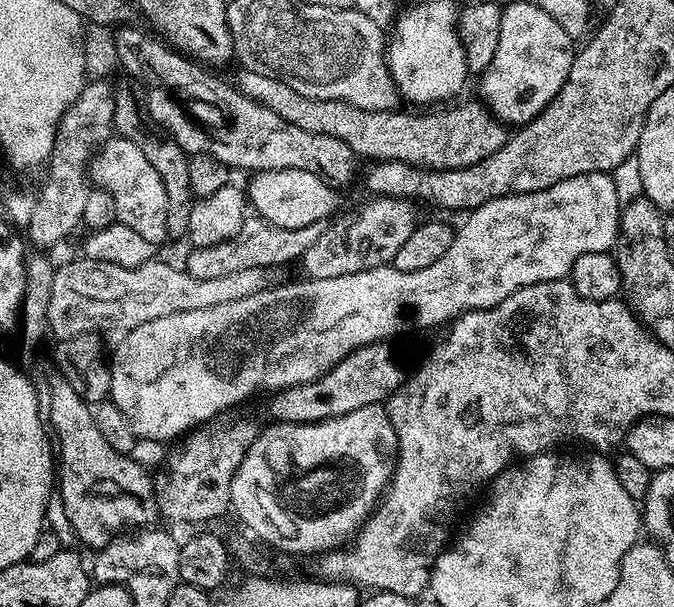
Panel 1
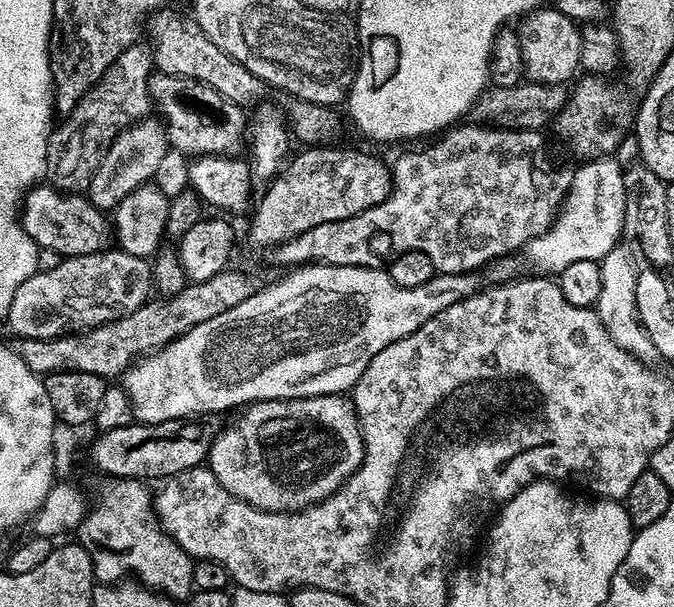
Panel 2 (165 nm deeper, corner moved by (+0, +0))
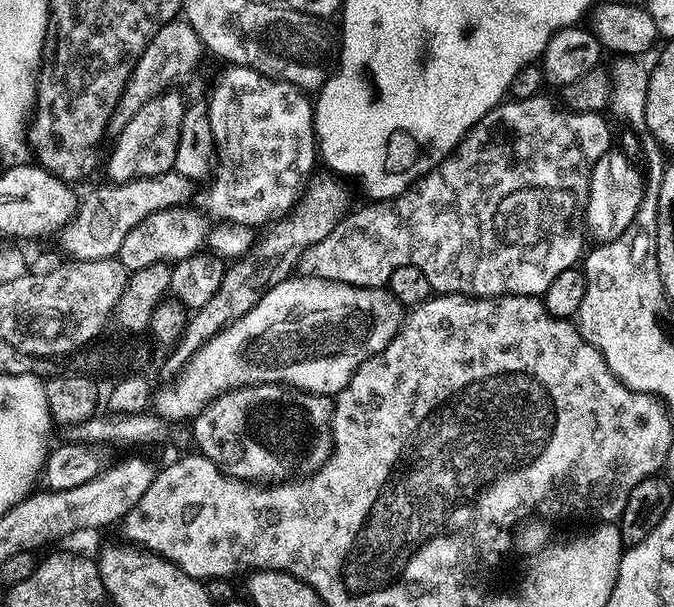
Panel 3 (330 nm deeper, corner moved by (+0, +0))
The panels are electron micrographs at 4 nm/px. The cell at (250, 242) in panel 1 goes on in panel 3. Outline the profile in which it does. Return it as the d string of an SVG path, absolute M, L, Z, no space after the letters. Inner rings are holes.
M548 94L525 100L509 99L507 102L500 103L466 133L463 142L437 168L431 168L408 191L387 202L371 203L368 206L370 208L362 208L358 212L349 211L338 222L338 226L334 226L334 230L330 230L330 234L322 238L322 242L310 246L300 256L299 275L317 276L323 280L342 282L355 288L382 288L387 285L390 274L394 274L394 270L398 270L400 266L416 266L418 270L422 270L422 274L426 274L433 293L436 294L455 294L465 298L540 296L546 290L546 286L550 286L550 282L554 282L554 278L562 274L562 270L577 267L585 255L584 232L586 233L590 178L598 158L607 154L614 144L614 136L612 140L612 132L608 129L607 122L603 120L605 117L601 113L573 112L571 108L557 104L548 97Z

